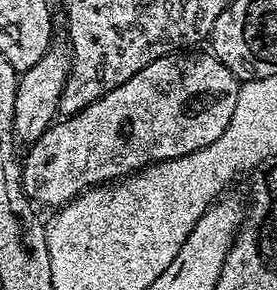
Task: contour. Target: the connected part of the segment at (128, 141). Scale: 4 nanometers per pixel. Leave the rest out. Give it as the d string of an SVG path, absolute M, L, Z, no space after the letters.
M198 51L169 53L166 57L148 63L148 67L144 67L144 71L136 71L136 75L128 79L128 83L120 83L116 91L108 91L108 95L84 107L84 111L55 120L44 131L44 135L40 135L40 139L33 141L27 148L30 150L27 153L25 150L20 164L22 186L35 206L67 205L85 189L129 177L156 161L176 159L180 155L200 151L208 147L208 143L220 139L220 135L224 135L224 127L228 127L232 120L232 111L236 111L236 95L240 82L213 53L194 52Z

